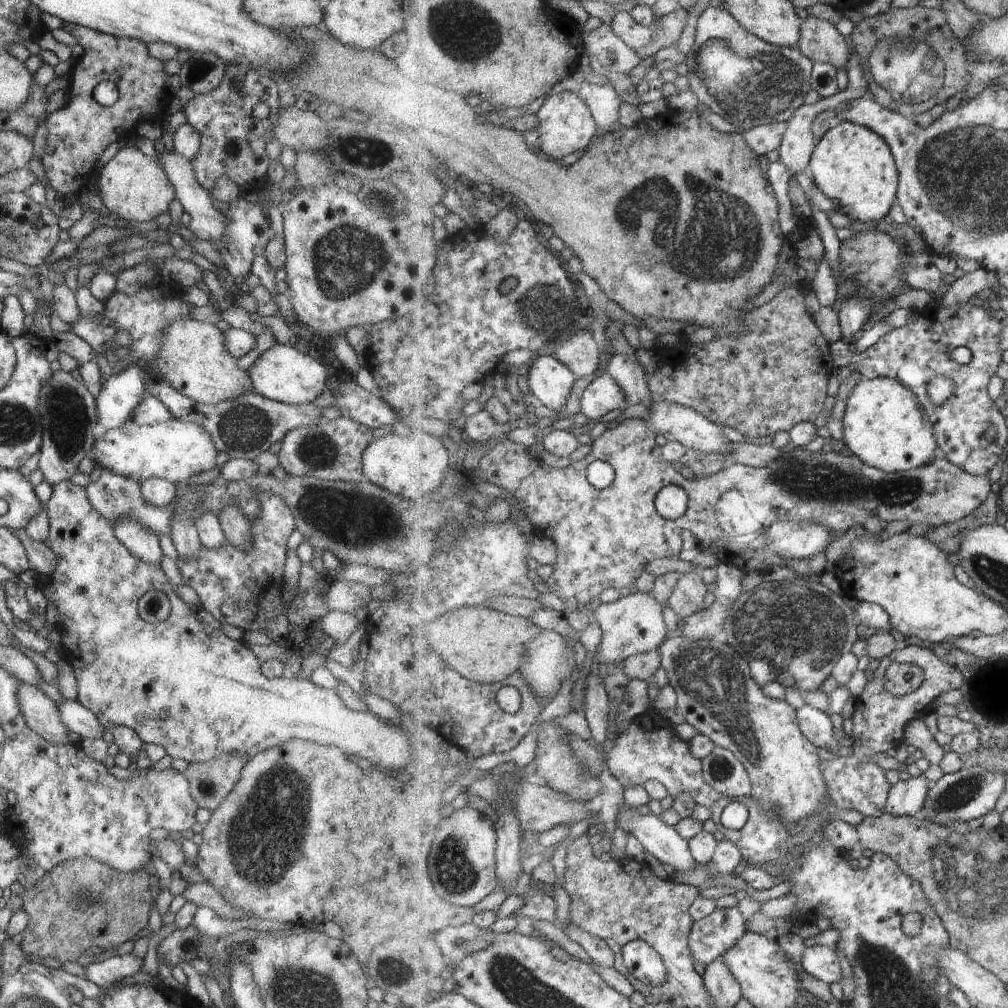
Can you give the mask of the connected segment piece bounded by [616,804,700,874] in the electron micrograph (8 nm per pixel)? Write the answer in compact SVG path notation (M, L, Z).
M621 804L616 822L640 841L644 851L652 854L662 864L670 864L676 873L694 873L700 865L691 852L688 840L660 815L650 812L641 816L634 808L622 808Z

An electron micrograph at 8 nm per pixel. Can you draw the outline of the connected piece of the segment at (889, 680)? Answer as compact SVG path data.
M893 663L885 672L884 686L894 695L915 692L925 680L925 671L913 663Z

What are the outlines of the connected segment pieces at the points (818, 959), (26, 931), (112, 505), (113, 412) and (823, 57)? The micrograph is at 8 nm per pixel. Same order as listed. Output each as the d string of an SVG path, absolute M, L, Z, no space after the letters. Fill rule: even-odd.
M816 944L804 950L802 966L805 972L823 983L839 983L843 972L841 972L841 960L834 948L827 945Z
M88 856L61 861L47 872L41 872L39 878L20 895L24 916L28 917L26 927L20 933L20 949L26 955L53 958L59 963L75 962L90 946L97 946L102 951L115 949L146 930L147 912L160 886L151 864L144 865L134 873L124 873Z
M102 469L99 478L95 482L89 483L85 488L87 498L91 503L94 511L97 511L102 517L105 517L111 524L112 522L121 515L130 516L130 519L135 519L142 527L149 528L157 534L166 534L170 531L170 522L174 517L174 502L173 498L164 507L154 507L149 504L140 493L140 482L133 480L129 477L116 475L107 469Z
M131 363L102 382L94 398L98 431L106 431L130 420L145 392L142 376L137 363Z
M807 16L801 23L797 48L815 63L829 63L836 69L849 62L849 48L841 32L828 20Z

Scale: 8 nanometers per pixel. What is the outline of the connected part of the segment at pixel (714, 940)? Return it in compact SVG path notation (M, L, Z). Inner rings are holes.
M738 907L717 909L706 919L694 923L690 936L694 961L707 968L732 949L747 931L746 920Z

